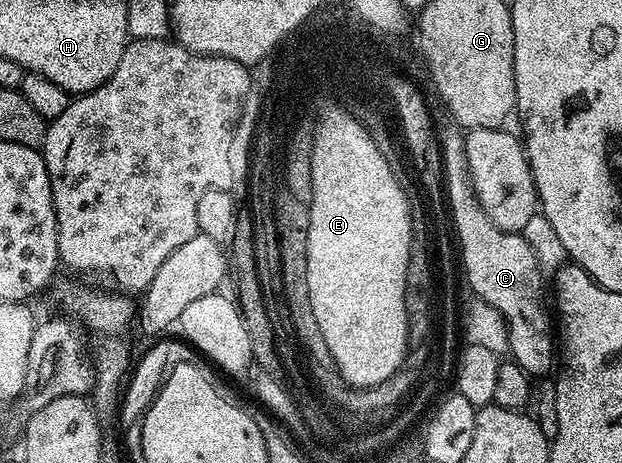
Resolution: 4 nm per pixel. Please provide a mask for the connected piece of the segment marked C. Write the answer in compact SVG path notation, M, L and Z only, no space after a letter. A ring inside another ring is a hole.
M456 132L442 136L442 188L444 192L448 191L448 208L452 211L452 224L460 239L464 276L472 287L472 296L477 301L488 303L505 320L511 359L529 377L544 376L551 368L553 371L558 356L554 320L549 305L548 308L544 305L545 273L527 238L519 232L507 232L494 226L494 222L484 212L468 173L464 136Z

